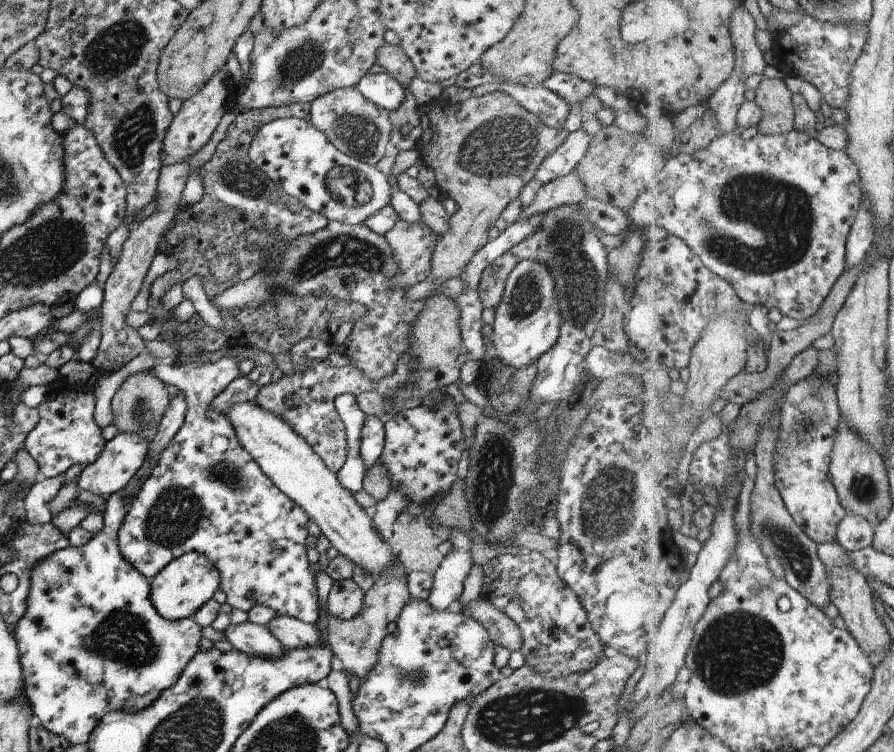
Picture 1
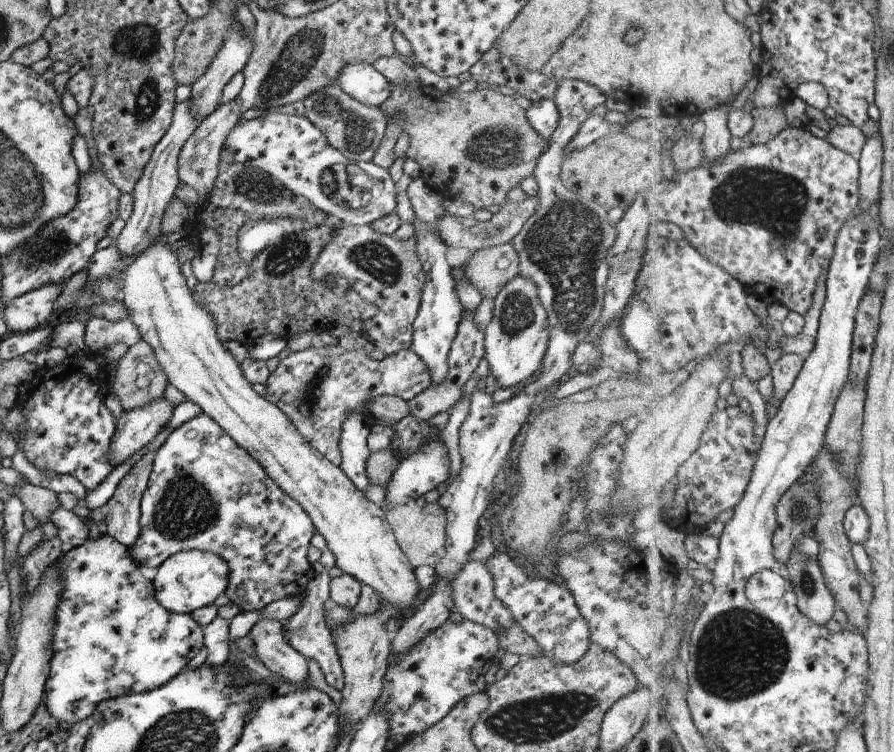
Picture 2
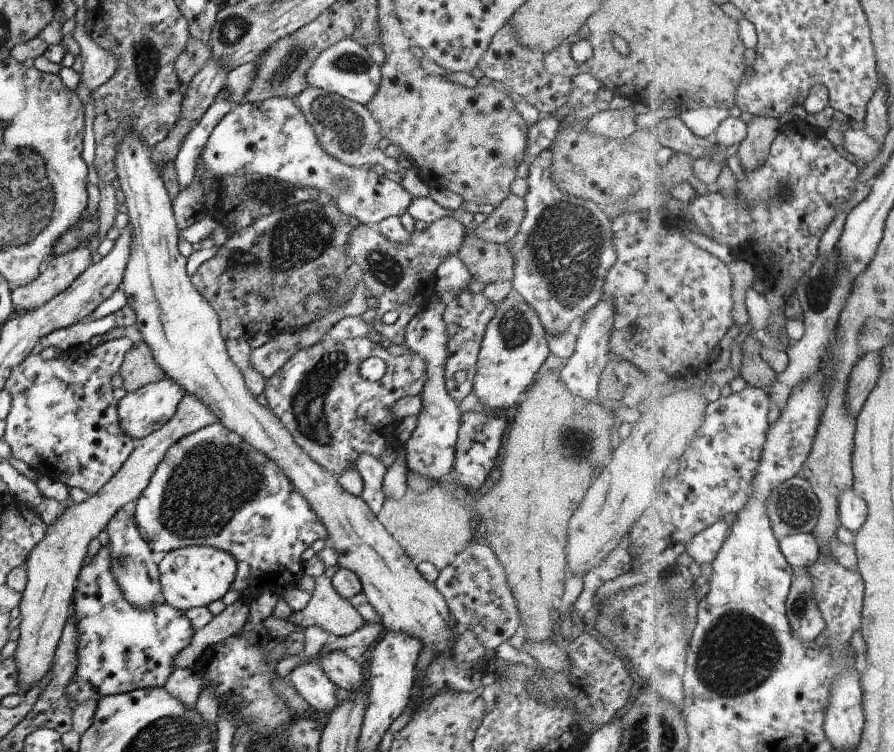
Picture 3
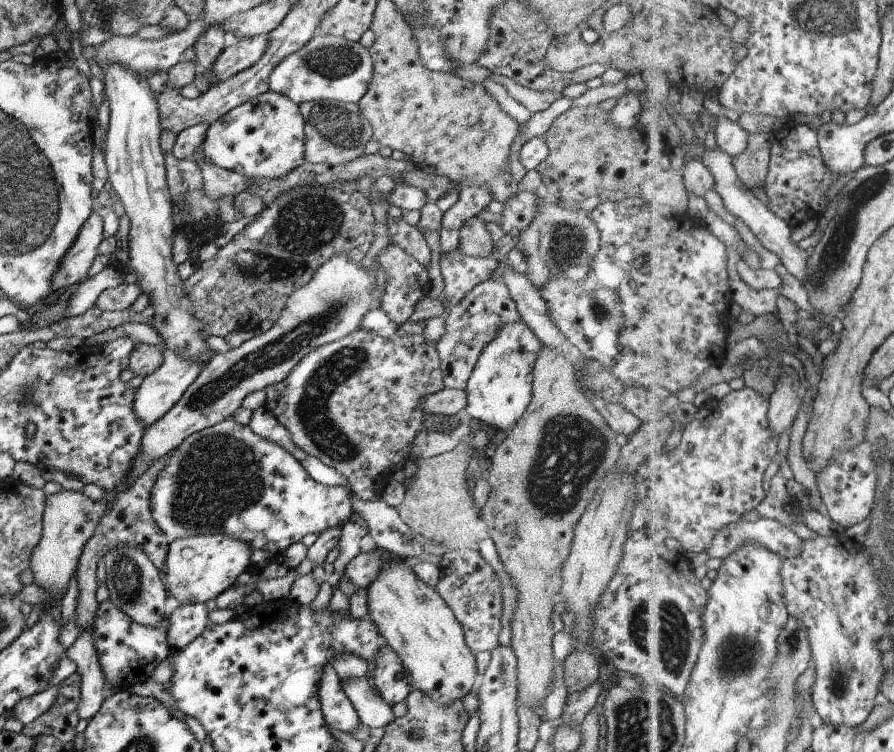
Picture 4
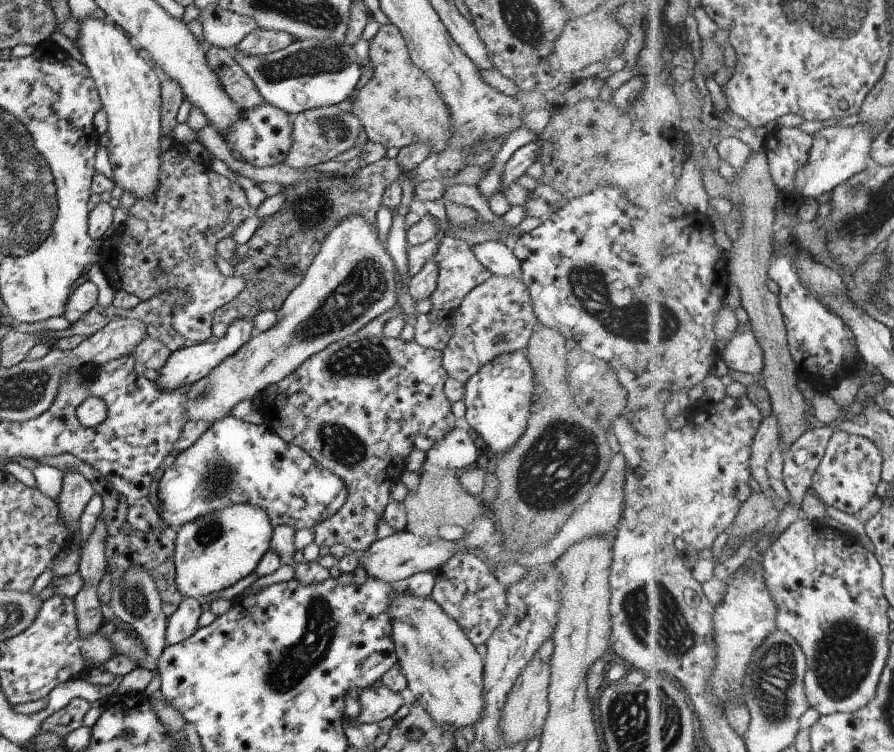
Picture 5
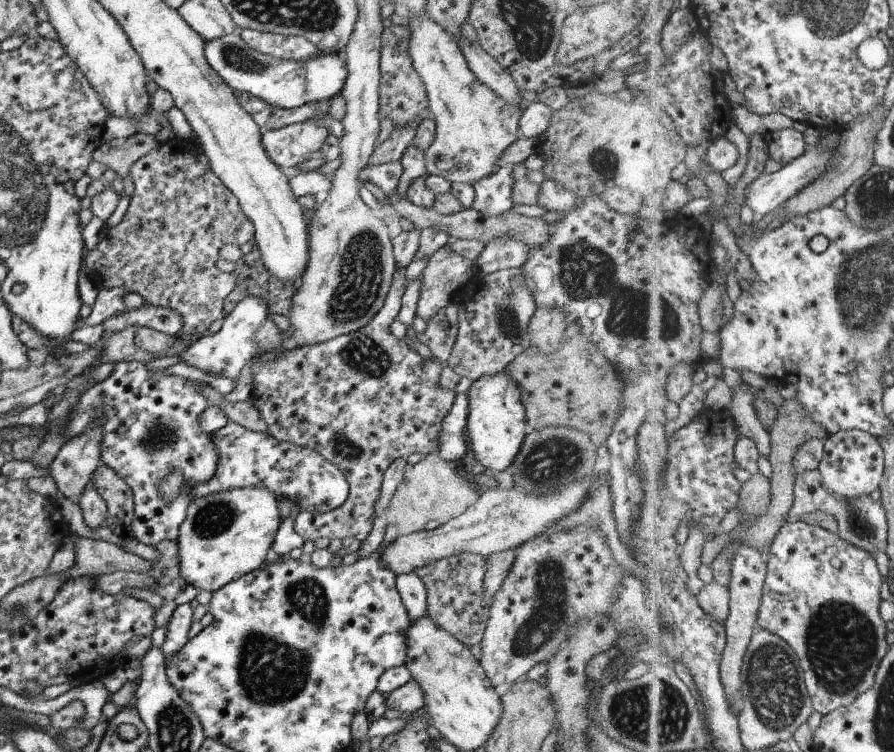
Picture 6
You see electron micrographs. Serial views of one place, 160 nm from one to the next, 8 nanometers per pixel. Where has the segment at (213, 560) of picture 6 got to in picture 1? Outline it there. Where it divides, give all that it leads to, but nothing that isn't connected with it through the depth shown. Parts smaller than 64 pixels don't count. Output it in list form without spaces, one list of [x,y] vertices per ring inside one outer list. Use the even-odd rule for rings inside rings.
[[[191,551],[168,562],[149,585],[149,600],[157,614],[165,620],[178,621],[190,617],[218,588],[216,568],[198,552]]]

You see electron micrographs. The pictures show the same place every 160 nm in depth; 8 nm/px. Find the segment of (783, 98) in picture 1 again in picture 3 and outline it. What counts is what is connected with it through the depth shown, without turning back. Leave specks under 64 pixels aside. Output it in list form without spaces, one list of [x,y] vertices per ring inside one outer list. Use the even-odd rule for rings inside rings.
[[[754,117],[748,124],[747,138],[736,148],[742,167],[747,171],[761,167],[783,128],[779,119]]]

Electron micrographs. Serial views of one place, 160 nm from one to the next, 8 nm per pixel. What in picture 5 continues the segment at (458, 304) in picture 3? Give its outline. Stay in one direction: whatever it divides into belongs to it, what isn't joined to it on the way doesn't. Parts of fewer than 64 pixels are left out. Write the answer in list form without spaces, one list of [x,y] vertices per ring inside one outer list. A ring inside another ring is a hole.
[[[491,275],[472,288],[465,301],[451,312],[453,336],[441,351],[441,368],[449,378],[464,383],[477,369],[503,353],[524,351],[539,322],[533,314],[528,290],[520,279]]]

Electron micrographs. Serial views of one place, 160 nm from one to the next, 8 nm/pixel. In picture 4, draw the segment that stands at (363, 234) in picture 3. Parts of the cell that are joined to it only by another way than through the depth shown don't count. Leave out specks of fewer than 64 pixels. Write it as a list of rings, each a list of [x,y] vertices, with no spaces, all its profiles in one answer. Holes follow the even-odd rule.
[[[463,187],[458,192],[455,204],[442,212],[440,230],[458,231],[463,223],[483,210],[491,200],[489,193],[482,188]],[[394,243],[382,249],[377,254],[376,259],[377,264],[381,266],[385,275],[385,288],[380,298],[379,308],[398,327],[408,320],[413,312],[415,303],[426,296],[429,290],[427,271],[421,262],[416,261]]]

